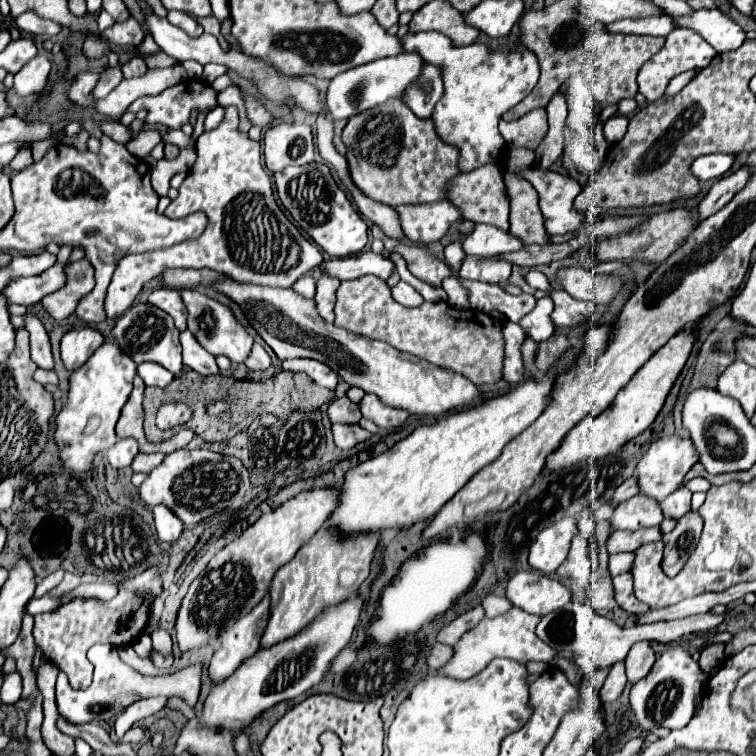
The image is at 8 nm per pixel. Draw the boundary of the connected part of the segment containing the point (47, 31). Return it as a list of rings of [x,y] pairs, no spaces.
[[[26,12],[22,16],[18,16],[14,20],[14,24],[28,32],[28,34],[34,34],[34,36],[48,36],[48,38],[54,38],[58,36],[58,32],[62,30],[62,26],[58,26],[56,22],[50,22],[50,20],[42,20],[40,16],[36,16],[34,12]]]

